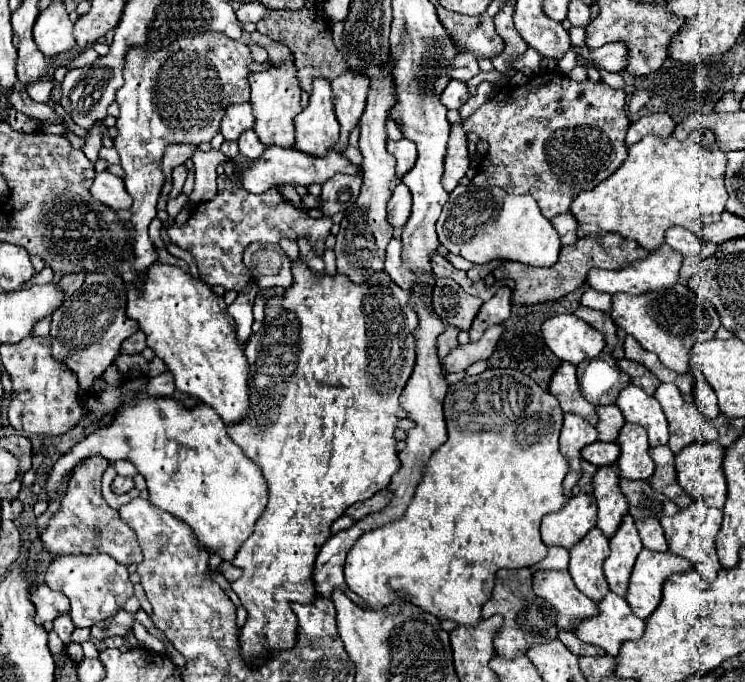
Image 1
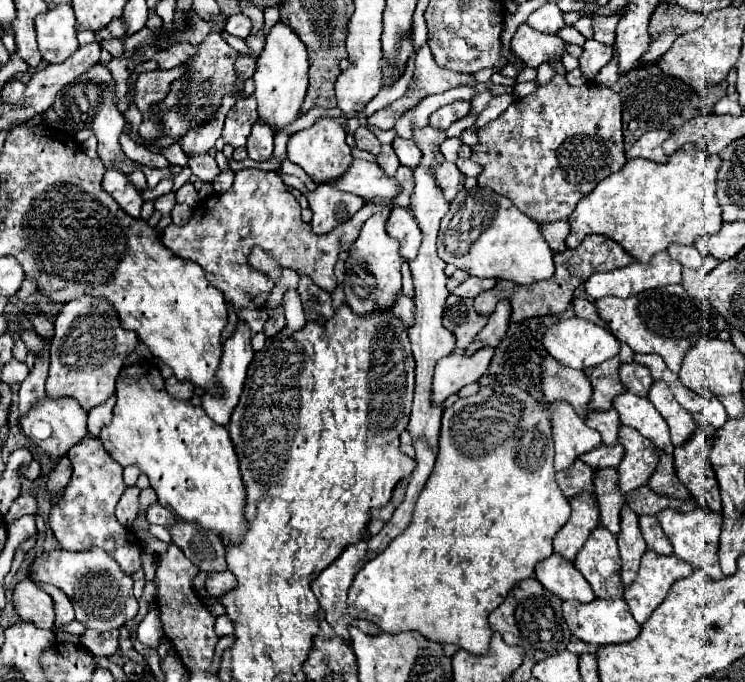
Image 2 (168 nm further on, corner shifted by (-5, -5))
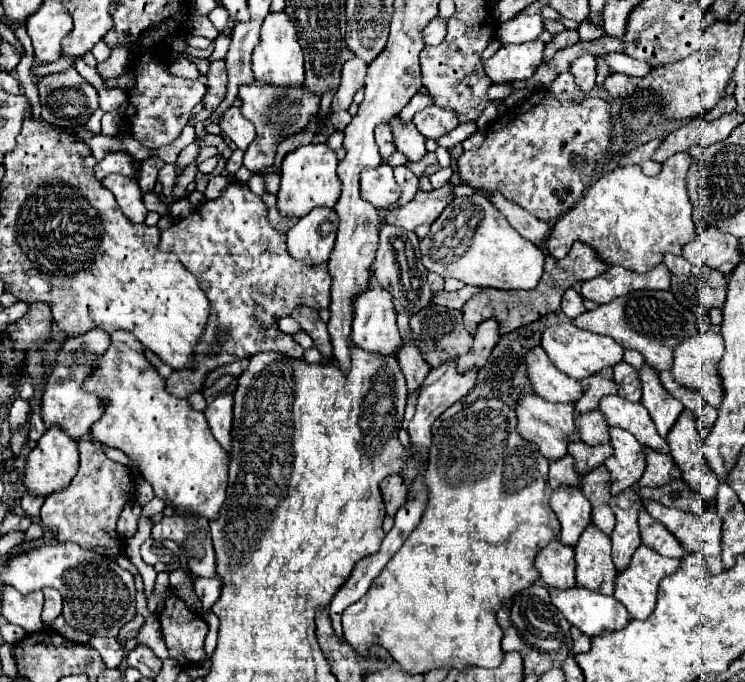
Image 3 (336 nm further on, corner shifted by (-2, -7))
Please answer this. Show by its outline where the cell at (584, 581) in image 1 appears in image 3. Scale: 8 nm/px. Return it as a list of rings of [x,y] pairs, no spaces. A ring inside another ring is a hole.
[[[590,524],[580,536],[574,552],[578,584],[606,596],[614,594],[618,570],[612,562],[610,536]]]

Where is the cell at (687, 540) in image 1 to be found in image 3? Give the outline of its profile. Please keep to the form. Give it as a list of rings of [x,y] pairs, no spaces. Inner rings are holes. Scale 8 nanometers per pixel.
[[[648,500],[648,502],[644,504],[644,508],[646,508],[646,512],[648,512],[654,520],[658,520],[664,528],[668,528],[668,530],[676,536],[676,540],[682,544],[682,548],[684,548],[686,554],[692,554],[692,552],[704,554],[706,564],[708,564],[708,568],[710,568],[710,572],[712,572],[714,576],[724,570],[722,558],[720,558],[722,520],[718,520],[716,510],[708,508],[708,510],[704,510],[702,514],[688,514],[688,512],[682,512],[682,510],[676,510],[676,508],[668,508],[668,506],[664,506],[664,504],[658,504],[658,502],[654,502],[654,500]]]

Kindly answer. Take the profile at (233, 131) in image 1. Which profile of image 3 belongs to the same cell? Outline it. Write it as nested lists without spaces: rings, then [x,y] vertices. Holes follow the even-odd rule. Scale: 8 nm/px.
[[[232,106],[226,116],[222,116],[222,120],[218,122],[218,126],[222,128],[222,132],[240,148],[246,150],[248,144],[254,140],[256,132],[254,132],[254,124],[250,120],[246,120],[242,116],[242,110],[238,106]]]

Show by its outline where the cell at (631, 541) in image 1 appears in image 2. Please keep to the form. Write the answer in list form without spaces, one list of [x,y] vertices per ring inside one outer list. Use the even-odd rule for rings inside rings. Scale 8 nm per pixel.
[[[623,504],[621,508],[621,532],[617,536],[617,542],[619,542],[619,556],[623,562],[621,580],[625,586],[629,586],[637,576],[639,560],[647,550],[647,544],[641,536],[637,514],[633,514],[633,510],[629,510],[627,504]]]

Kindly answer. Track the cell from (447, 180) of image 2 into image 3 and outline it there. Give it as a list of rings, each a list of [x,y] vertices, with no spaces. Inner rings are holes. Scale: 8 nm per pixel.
[[[446,182],[442,188],[438,190],[430,190],[430,192],[422,192],[418,188],[414,200],[402,208],[398,208],[398,212],[394,212],[394,216],[390,216],[390,224],[394,226],[402,226],[406,230],[414,230],[420,224],[432,224],[436,216],[442,214],[442,210],[452,202],[452,192],[454,184]]]

